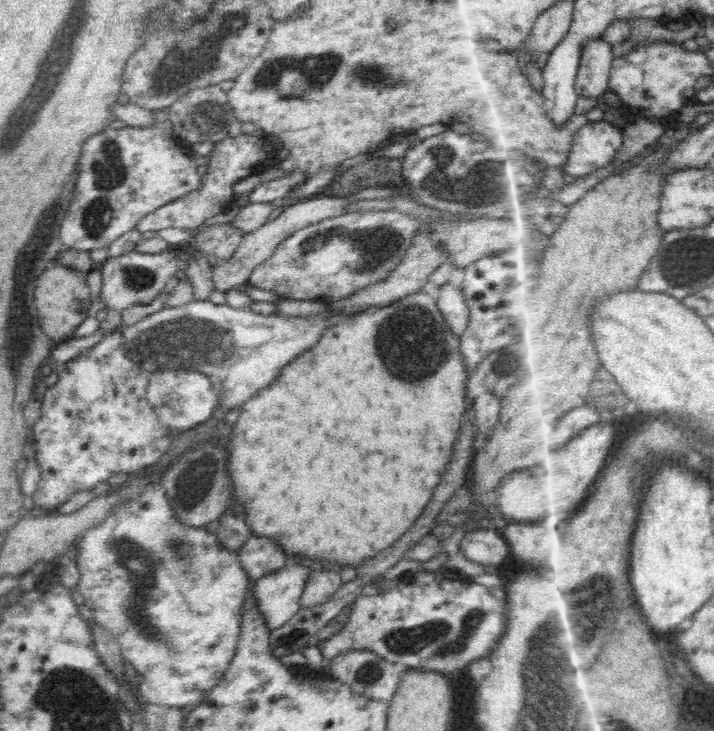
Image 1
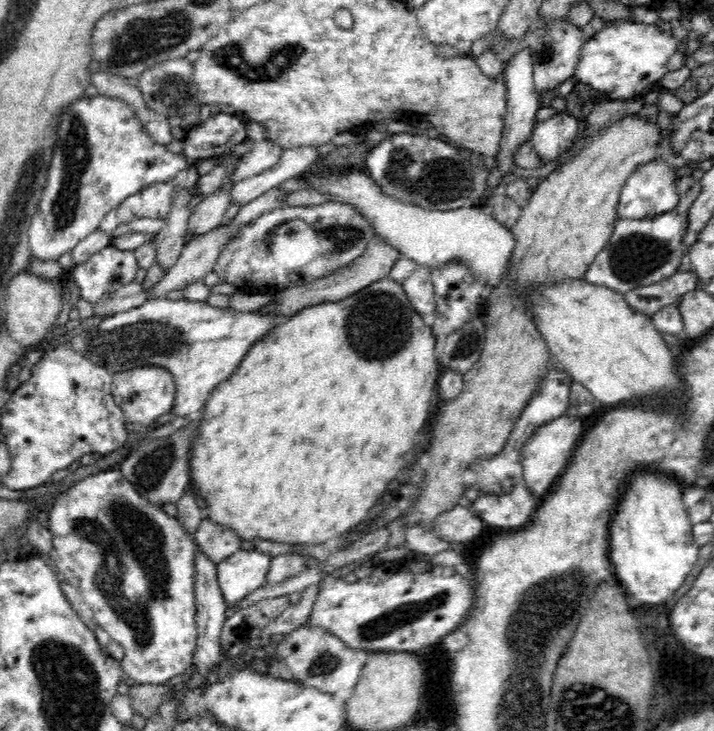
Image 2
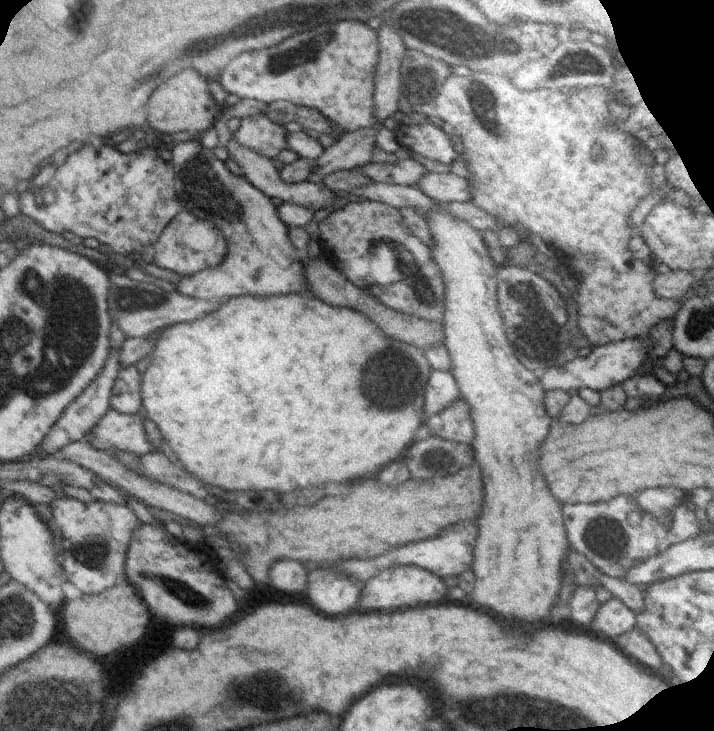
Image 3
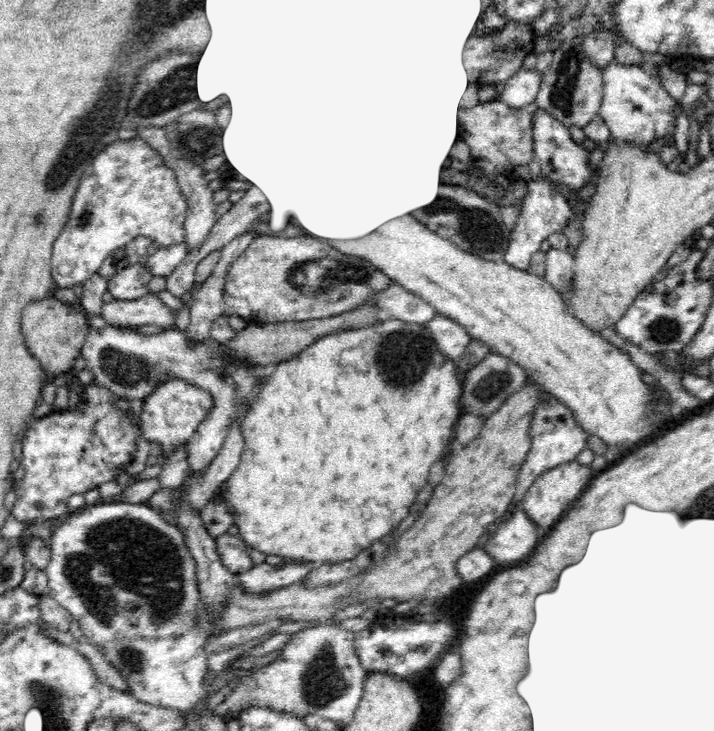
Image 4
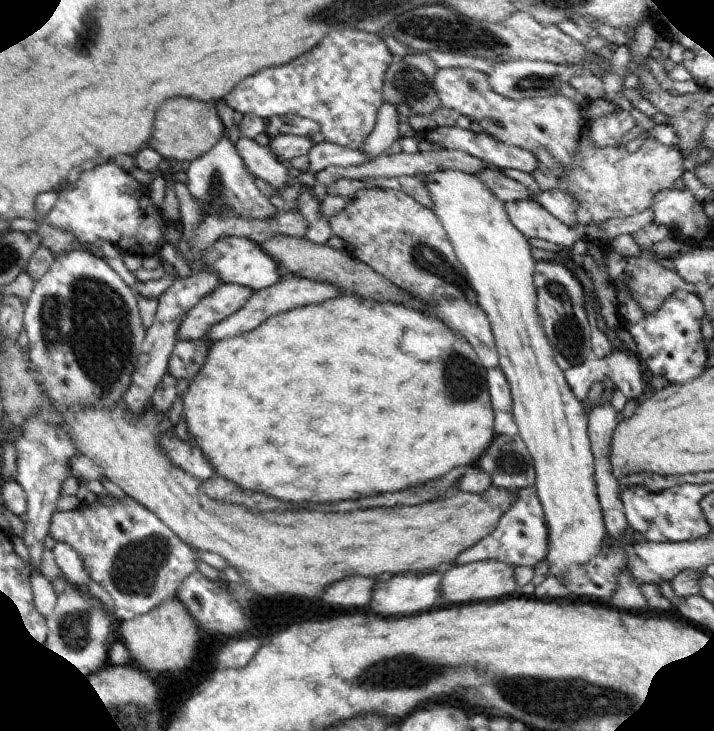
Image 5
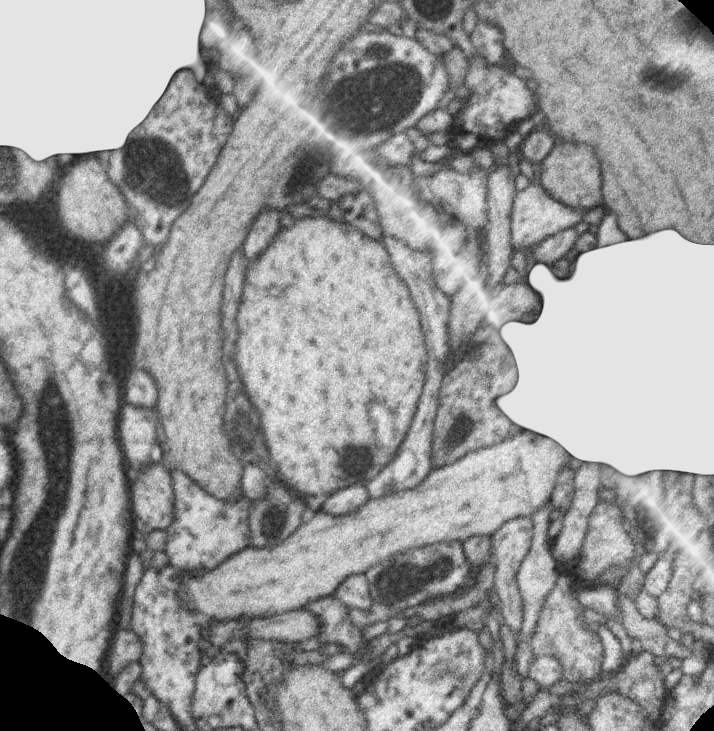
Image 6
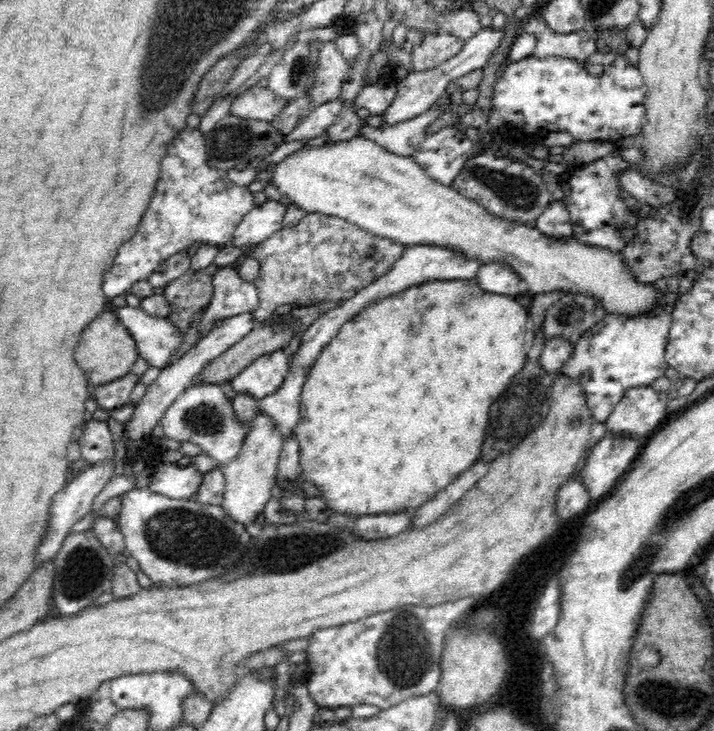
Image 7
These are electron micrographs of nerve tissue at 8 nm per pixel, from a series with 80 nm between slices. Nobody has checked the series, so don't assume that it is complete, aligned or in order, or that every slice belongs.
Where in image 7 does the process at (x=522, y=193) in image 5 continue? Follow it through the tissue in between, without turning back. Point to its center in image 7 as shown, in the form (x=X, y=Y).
(x=418, y=93)

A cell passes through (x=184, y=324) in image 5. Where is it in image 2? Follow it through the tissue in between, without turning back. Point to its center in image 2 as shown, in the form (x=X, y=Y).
(x=202, y=347)

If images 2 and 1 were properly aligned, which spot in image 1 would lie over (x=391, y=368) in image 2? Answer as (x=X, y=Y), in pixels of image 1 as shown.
(x=426, y=383)

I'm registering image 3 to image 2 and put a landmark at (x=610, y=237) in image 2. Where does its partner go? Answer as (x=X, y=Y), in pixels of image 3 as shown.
(x=605, y=505)

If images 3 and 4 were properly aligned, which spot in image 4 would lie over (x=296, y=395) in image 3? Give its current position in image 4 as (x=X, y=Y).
(x=345, y=450)

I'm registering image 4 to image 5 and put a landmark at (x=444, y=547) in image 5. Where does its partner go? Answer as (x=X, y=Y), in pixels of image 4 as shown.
(x=501, y=486)

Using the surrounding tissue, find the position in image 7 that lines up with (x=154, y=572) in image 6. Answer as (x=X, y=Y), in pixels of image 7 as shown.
(x=684, y=367)

